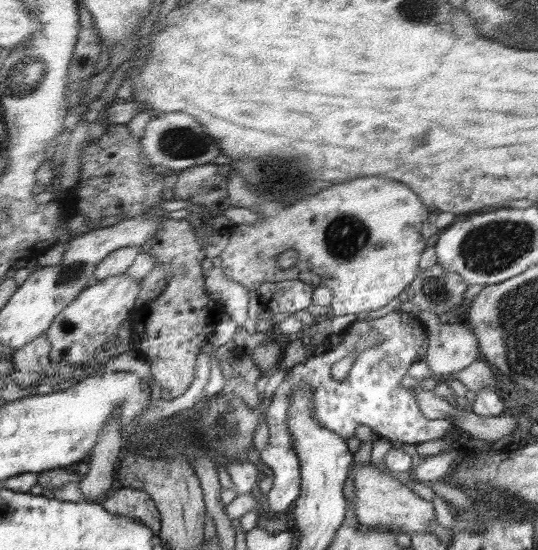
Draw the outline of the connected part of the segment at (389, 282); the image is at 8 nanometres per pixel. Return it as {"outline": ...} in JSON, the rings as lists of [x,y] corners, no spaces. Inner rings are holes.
{"outline":[[[368,175],[367,178],[357,178],[357,180],[351,180],[351,182],[343,182],[343,184],[335,184],[327,190],[321,190],[317,194],[313,194],[311,198],[305,198],[305,200],[299,200],[297,204],[293,206],[283,206],[281,202],[265,202],[265,204],[259,204],[255,206],[253,211],[259,213],[262,219],[259,219],[255,224],[242,224],[242,225],[229,225],[228,227],[214,228],[208,226],[208,232],[210,235],[205,238],[203,235],[198,236],[198,241],[202,250],[206,253],[206,257],[213,262],[215,268],[220,268],[223,274],[230,278],[233,282],[242,284],[248,290],[257,290],[258,286],[261,286],[264,282],[281,282],[283,280],[302,280],[314,289],[319,286],[326,286],[332,290],[333,300],[331,303],[332,312],[331,316],[345,316],[346,314],[361,314],[361,312],[371,312],[371,310],[379,310],[383,306],[391,306],[391,302],[395,302],[395,298],[401,298],[402,300],[410,295],[412,288],[411,282],[418,276],[419,273],[424,271],[421,268],[421,254],[423,251],[434,243],[434,240],[425,238],[421,233],[421,227],[424,222],[427,222],[427,218],[431,218],[431,208],[423,204],[423,200],[419,200],[419,196],[409,190],[409,186],[406,183],[399,182],[397,179],[385,178],[382,175]],[[289,249],[296,250],[299,253],[298,263],[293,268],[283,269],[277,264],[277,256],[282,254],[284,250]]]}

